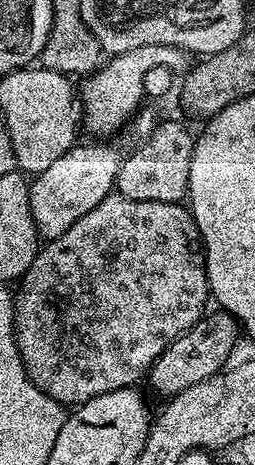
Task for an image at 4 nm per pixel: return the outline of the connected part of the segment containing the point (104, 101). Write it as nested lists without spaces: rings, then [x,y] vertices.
[[[148,44],[132,48],[132,52],[113,55],[105,64],[98,67],[80,86],[80,105],[82,107],[81,125],[90,136],[114,134],[122,125],[129,123],[137,115],[144,102],[142,89],[144,75],[148,68],[173,67],[175,60],[183,58],[184,52],[172,45]]]

